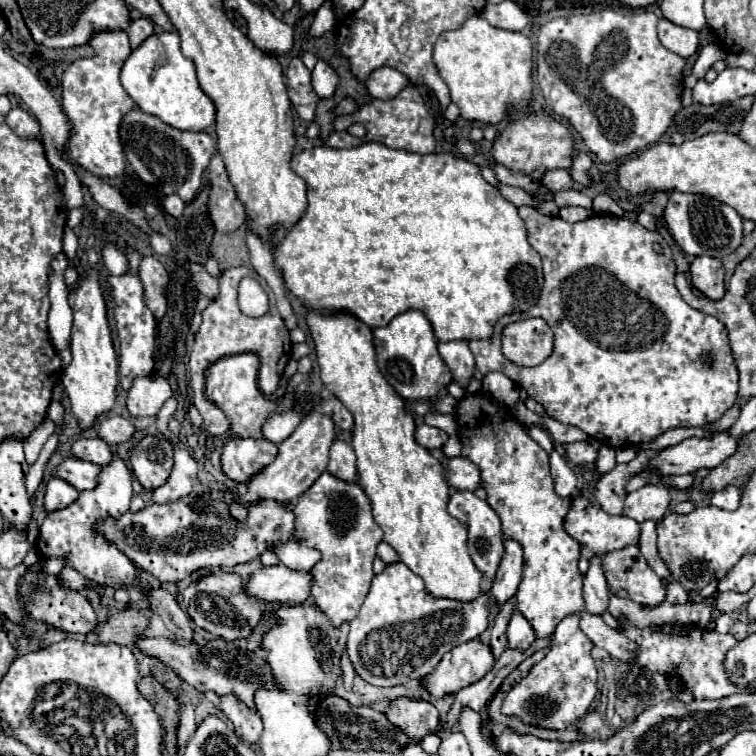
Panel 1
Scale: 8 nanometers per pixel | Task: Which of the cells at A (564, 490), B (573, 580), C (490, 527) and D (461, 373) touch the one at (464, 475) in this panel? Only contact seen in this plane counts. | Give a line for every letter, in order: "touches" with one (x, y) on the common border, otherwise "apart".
A: apart
B: touches (476, 466)
C: touches (466, 490)
D: apart

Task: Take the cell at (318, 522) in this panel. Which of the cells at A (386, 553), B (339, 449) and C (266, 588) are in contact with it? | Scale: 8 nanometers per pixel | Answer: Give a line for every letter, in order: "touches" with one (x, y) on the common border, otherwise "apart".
A: touches (376, 546)
B: touches (340, 478)
C: touches (312, 583)

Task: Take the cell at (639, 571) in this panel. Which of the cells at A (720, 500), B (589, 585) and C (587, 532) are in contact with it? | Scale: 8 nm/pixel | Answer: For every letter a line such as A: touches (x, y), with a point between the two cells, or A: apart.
A: apart
B: touches (604, 574)
C: touches (618, 548)

